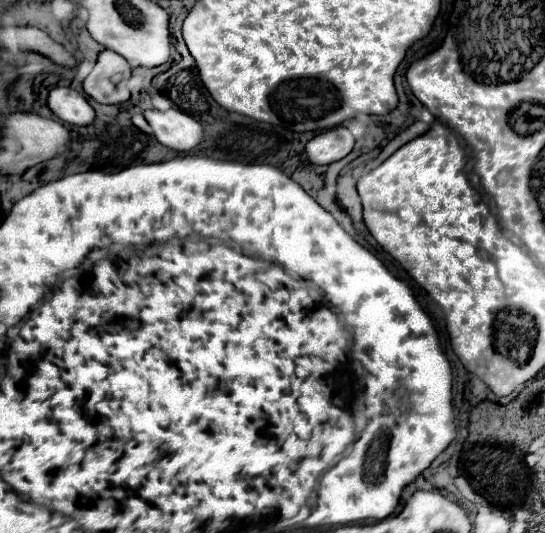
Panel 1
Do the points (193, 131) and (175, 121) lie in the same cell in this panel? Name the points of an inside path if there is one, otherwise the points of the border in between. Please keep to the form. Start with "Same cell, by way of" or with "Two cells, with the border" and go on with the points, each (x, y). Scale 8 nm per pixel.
Same cell, by way of (185, 122)

